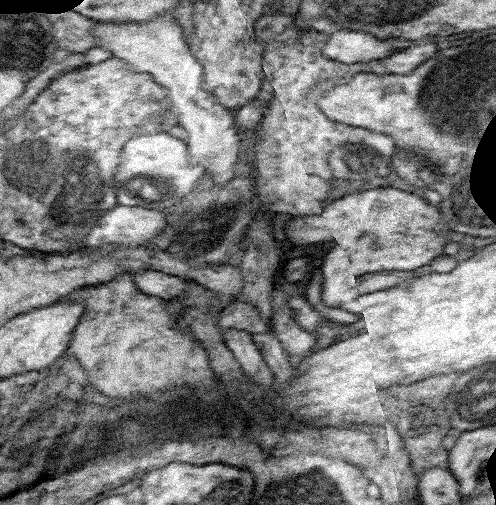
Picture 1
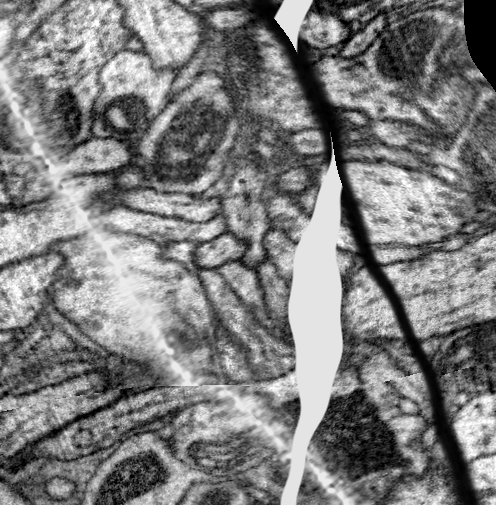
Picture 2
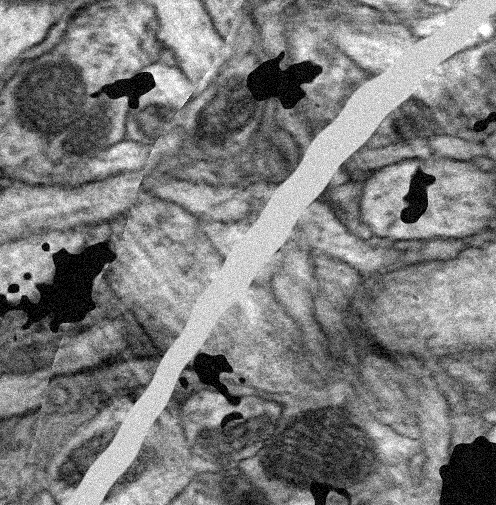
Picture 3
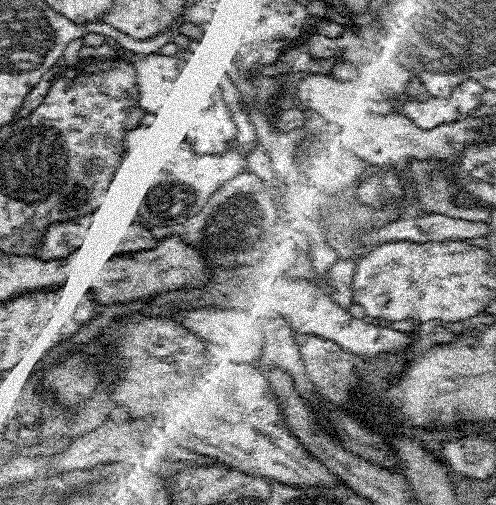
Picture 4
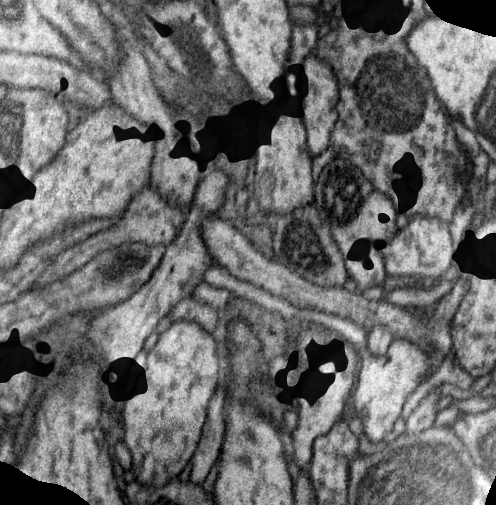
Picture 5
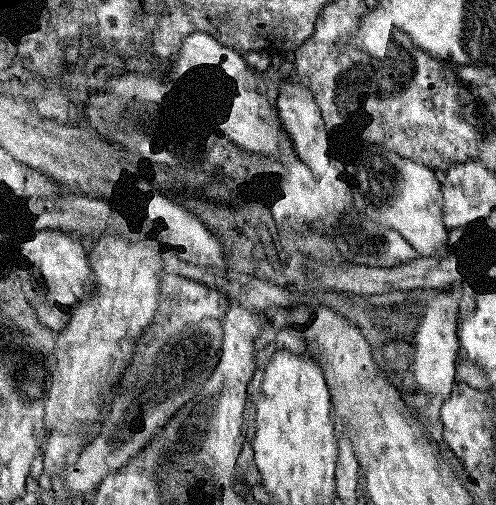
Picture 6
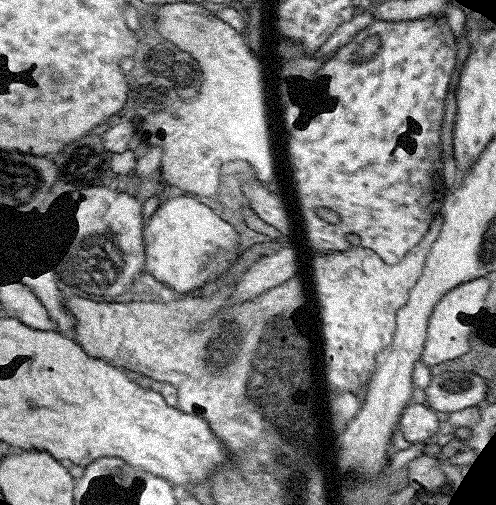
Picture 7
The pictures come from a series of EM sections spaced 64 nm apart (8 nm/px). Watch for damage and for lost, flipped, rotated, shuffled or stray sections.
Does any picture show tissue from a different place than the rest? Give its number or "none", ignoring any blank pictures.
7

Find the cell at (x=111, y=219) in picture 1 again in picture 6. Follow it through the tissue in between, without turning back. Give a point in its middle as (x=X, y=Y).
(x=296, y=108)

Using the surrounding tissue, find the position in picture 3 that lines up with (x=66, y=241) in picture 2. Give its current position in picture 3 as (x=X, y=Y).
(x=87, y=224)

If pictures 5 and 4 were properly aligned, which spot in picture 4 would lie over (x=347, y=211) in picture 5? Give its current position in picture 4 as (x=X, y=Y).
(x=184, y=186)

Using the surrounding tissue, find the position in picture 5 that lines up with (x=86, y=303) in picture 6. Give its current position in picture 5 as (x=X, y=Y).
(x=50, y=173)

